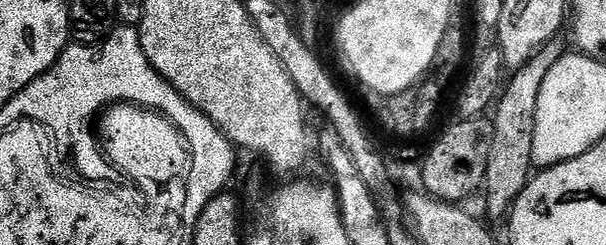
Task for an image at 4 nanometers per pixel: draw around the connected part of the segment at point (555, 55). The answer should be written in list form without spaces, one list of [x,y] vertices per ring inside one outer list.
[[[552,41],[544,45],[525,66],[518,68],[507,83],[507,88],[498,96],[494,104],[493,145],[489,149],[489,169],[485,169],[485,181],[482,190],[487,191],[487,211],[493,218],[499,219],[508,214],[511,204],[527,187],[527,181],[533,174],[533,137],[534,117],[539,109],[541,85],[553,69],[555,62],[564,55],[564,48]]]

